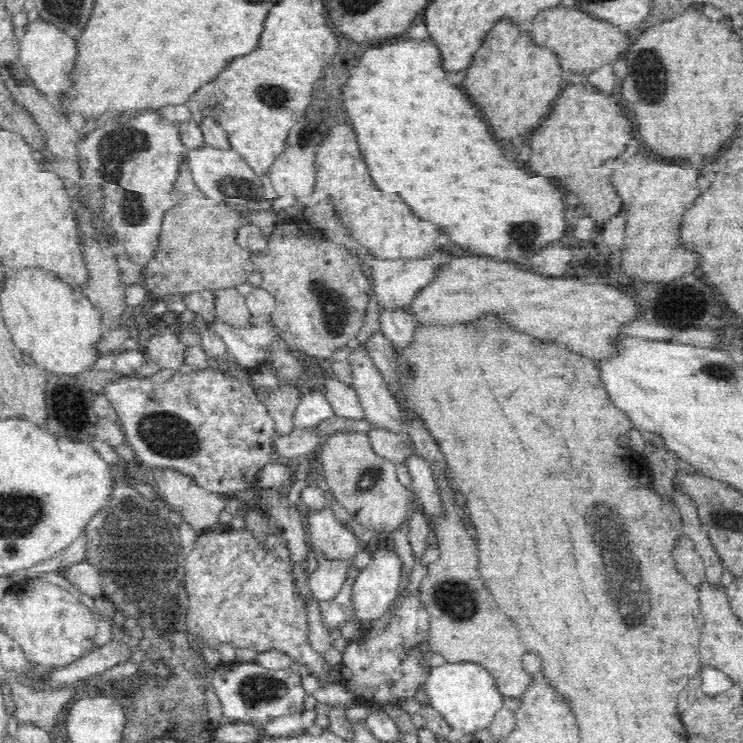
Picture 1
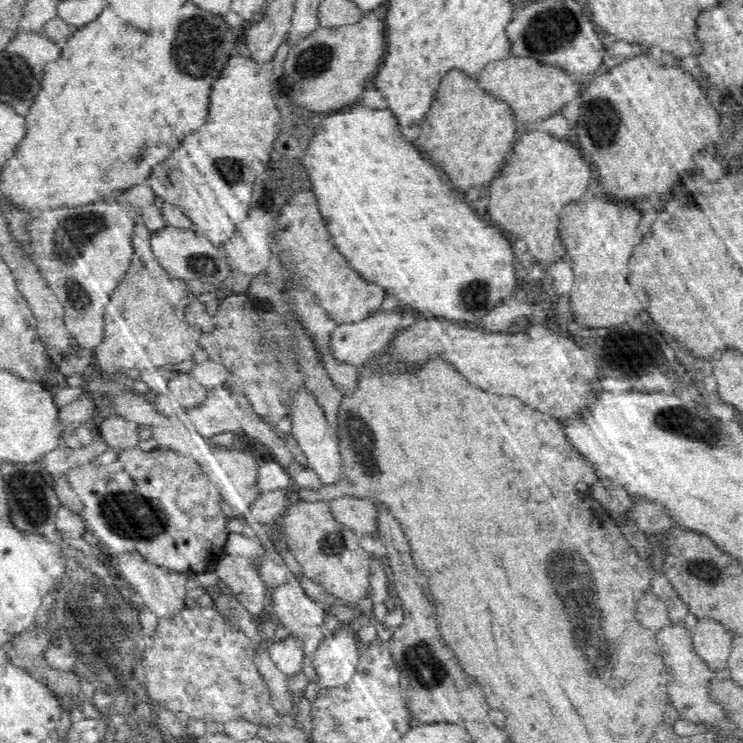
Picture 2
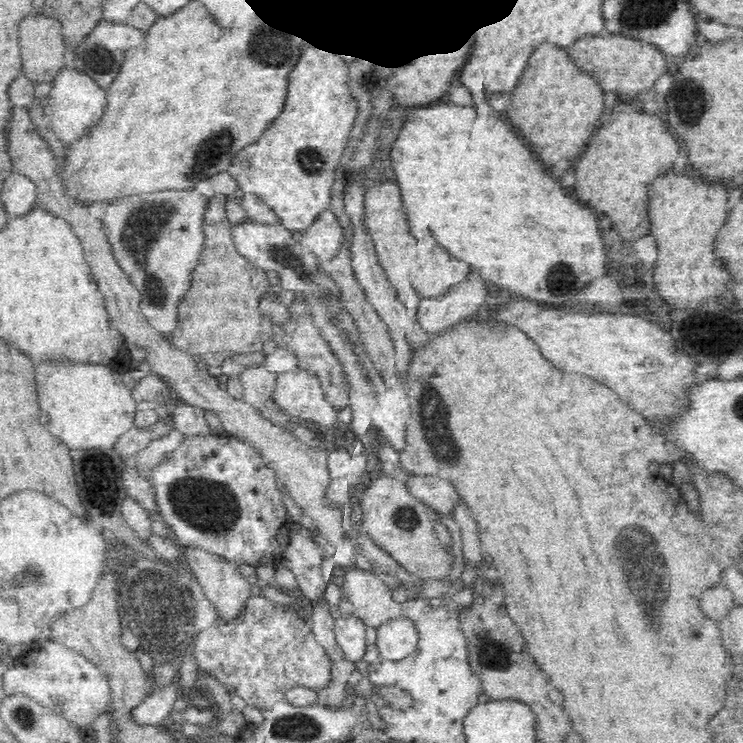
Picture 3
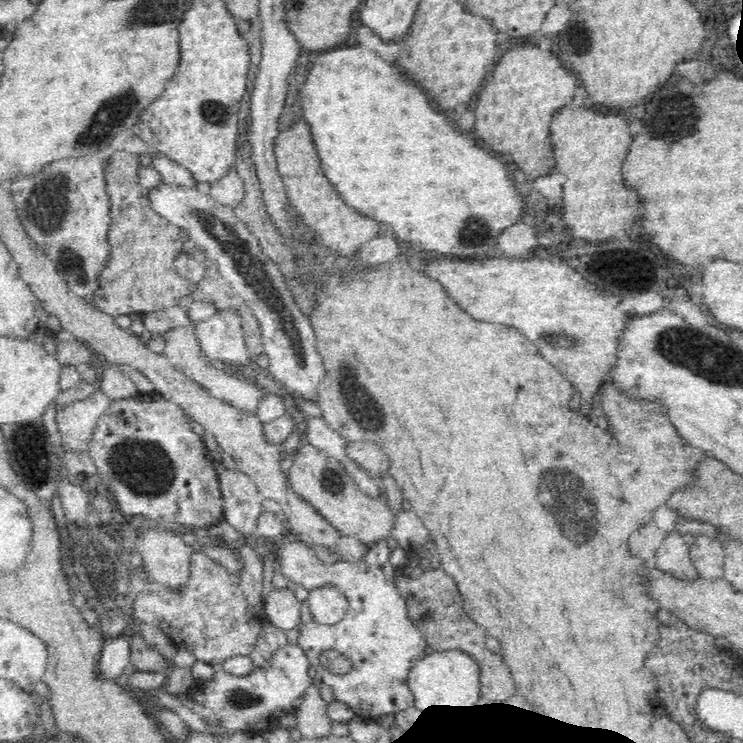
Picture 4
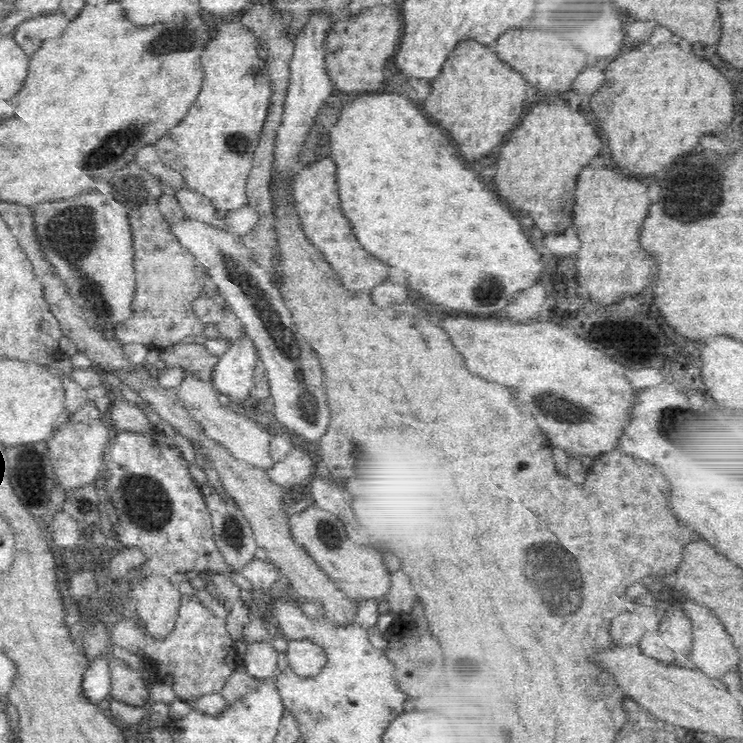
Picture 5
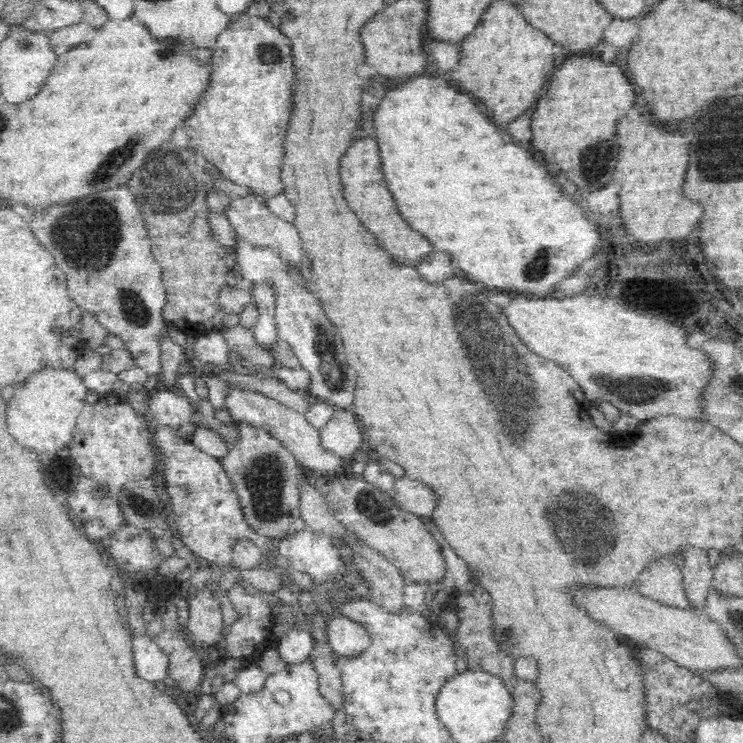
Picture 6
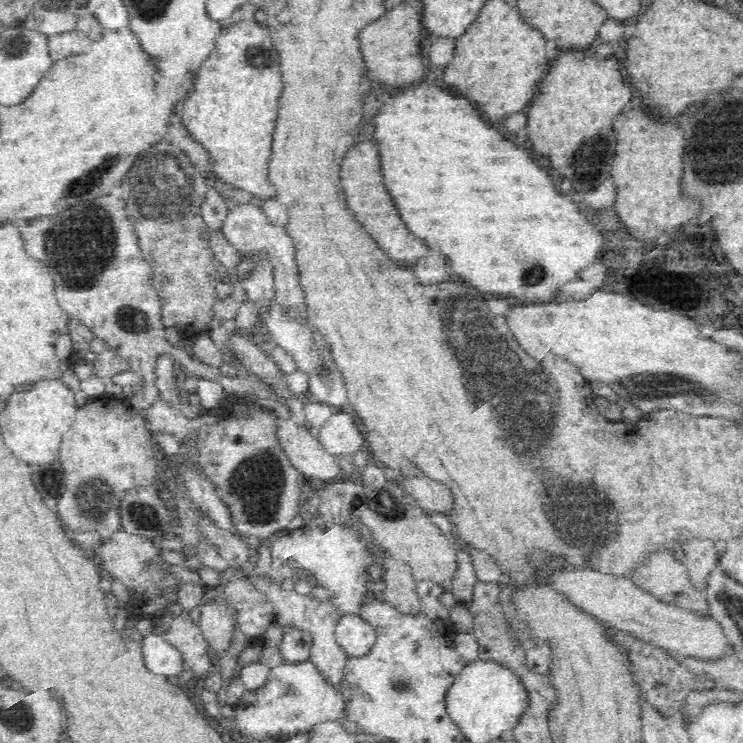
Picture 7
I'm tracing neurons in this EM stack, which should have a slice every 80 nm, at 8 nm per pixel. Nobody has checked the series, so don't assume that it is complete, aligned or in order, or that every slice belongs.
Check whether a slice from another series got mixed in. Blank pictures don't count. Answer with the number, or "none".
none

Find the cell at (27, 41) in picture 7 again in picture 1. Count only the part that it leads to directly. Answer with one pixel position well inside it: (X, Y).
(48, 52)

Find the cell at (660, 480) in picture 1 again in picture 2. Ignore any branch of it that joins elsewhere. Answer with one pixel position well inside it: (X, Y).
(616, 500)

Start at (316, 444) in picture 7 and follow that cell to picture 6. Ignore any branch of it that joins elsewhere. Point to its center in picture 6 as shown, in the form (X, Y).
(293, 429)

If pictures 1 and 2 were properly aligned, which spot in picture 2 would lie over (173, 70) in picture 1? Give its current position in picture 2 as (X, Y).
(125, 148)

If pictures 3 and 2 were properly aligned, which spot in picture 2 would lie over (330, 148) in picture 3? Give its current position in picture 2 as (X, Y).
(251, 157)

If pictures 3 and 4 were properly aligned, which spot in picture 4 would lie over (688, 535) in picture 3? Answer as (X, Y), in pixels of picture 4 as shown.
(613, 476)

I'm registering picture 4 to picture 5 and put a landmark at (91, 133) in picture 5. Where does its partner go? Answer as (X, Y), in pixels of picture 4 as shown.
(70, 118)

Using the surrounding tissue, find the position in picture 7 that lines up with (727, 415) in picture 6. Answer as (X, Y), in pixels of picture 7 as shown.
(734, 410)

